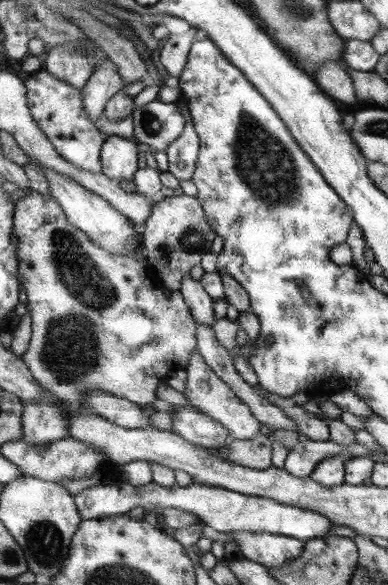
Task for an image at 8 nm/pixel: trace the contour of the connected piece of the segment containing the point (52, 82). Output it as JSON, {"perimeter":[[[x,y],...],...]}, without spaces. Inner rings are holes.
{"perimeter":[[[46,68],[30,75],[26,82],[30,108],[32,108],[36,122],[56,145],[61,155],[77,167],[103,173],[103,148],[106,135],[99,129],[97,122],[91,119],[82,89],[60,80]]]}

